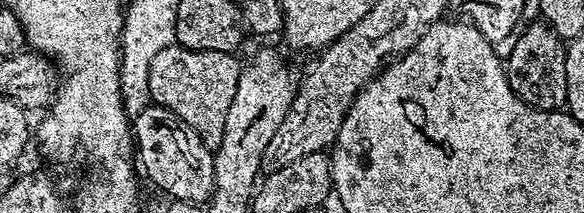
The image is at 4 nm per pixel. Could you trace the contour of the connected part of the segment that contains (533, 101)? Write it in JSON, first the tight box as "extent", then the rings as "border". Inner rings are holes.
{"extent":[505,22,567,112],"border":[[[545,22],[538,23],[529,25],[527,29],[524,27],[514,37],[515,45],[512,46],[511,53],[505,56],[507,81],[511,89],[529,106],[546,112],[558,112],[567,103],[567,49],[565,41],[549,25]]]}

